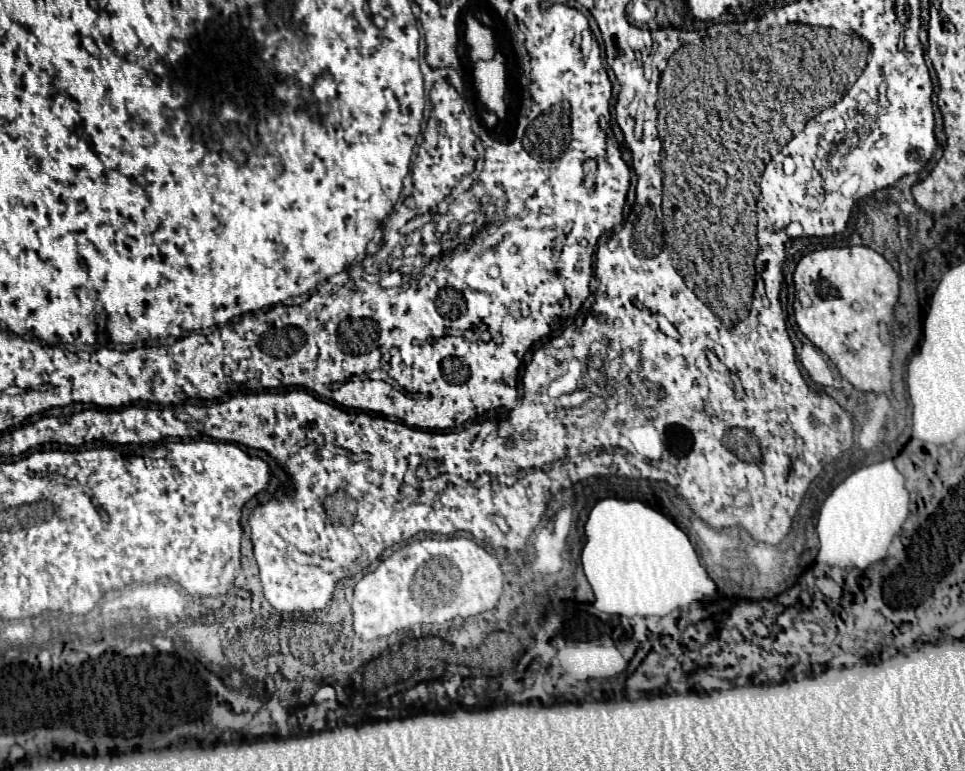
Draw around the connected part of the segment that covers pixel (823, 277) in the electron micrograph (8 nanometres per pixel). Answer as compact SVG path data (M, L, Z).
M865 245L853 247L829 247L819 249L805 255L795 267L795 289L805 291L811 297L811 305L803 307L801 303L793 303L795 321L801 333L819 347L839 369L841 377L845 377L853 387L861 391L875 391L891 395L891 335L887 325L893 317L893 305L899 297L899 275L885 261L883 255Z

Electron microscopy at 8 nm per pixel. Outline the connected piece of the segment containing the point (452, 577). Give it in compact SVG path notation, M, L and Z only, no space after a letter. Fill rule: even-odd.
M425 537L407 543L383 559L373 573L361 577L355 585L353 629L361 639L371 641L417 623L443 623L453 617L471 617L493 609L501 591L501 561L483 545L467 537Z

